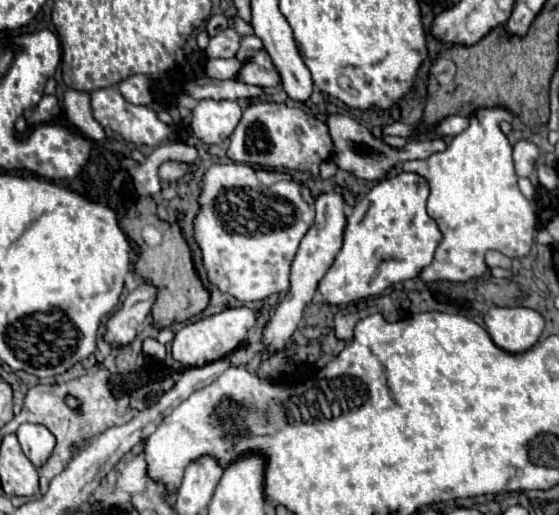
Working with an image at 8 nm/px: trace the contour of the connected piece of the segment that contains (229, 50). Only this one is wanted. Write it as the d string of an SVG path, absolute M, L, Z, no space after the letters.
M227 28L219 34L215 34L209 40L209 46L205 48L207 58L233 58L239 50L239 34L233 28Z

